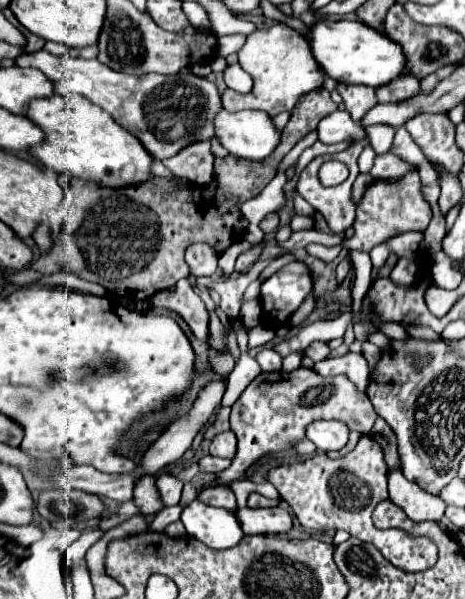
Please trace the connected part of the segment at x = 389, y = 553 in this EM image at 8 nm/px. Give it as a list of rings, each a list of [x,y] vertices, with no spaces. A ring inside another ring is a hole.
[[[377,530],[375,542],[377,550],[397,568],[405,572],[423,572],[437,562],[437,546],[431,540],[411,538],[403,530]],[[377,542],[383,542],[381,546]]]

